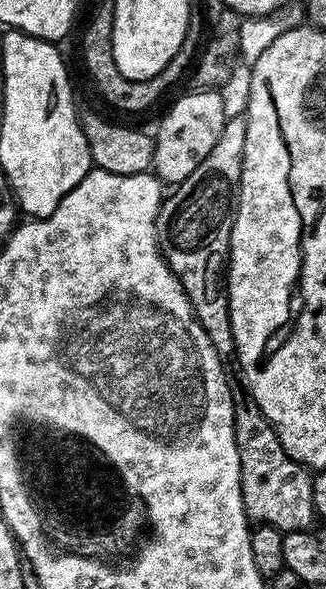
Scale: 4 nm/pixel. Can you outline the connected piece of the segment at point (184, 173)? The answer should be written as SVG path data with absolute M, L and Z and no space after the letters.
M214 88L199 89L199 94L186 94L178 98L170 106L170 111L162 118L158 126L158 134L153 135L154 165L153 173L163 183L177 184L183 182L212 152L216 140L220 140L220 132L224 132L224 124L228 117L226 102L221 98L219 91Z

